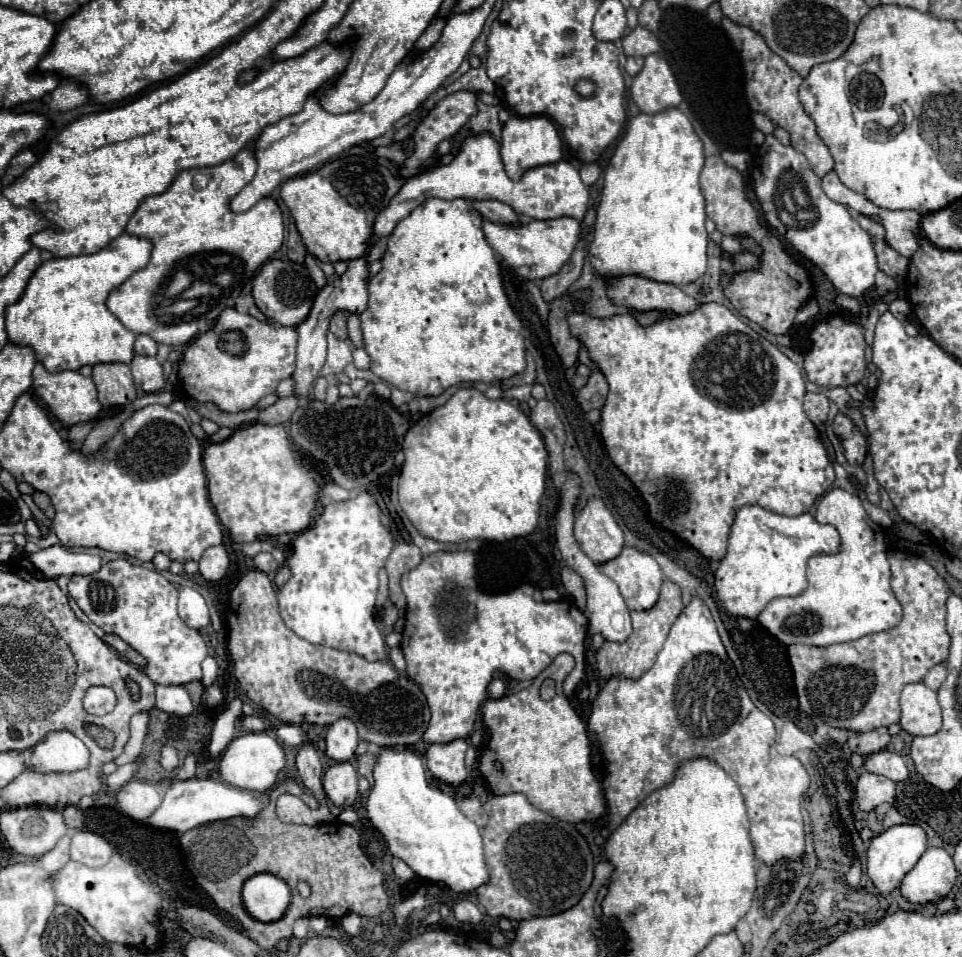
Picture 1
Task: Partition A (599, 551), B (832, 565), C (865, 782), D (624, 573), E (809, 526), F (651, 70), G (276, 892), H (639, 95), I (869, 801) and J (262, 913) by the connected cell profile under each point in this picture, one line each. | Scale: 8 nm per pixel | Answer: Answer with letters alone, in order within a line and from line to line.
A
B
C I
D
E
F H
G J

